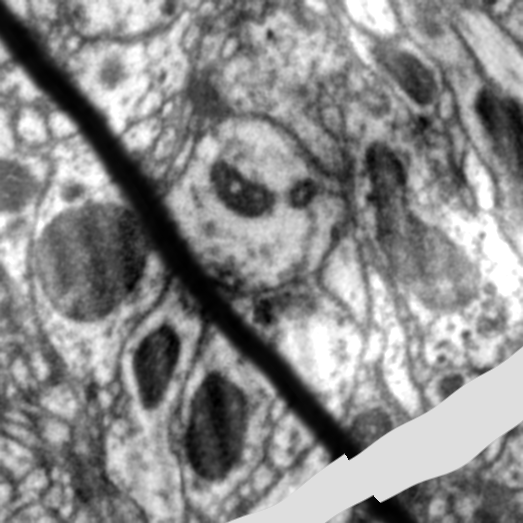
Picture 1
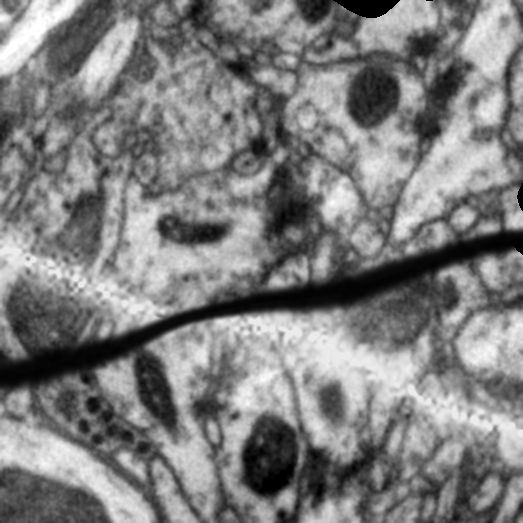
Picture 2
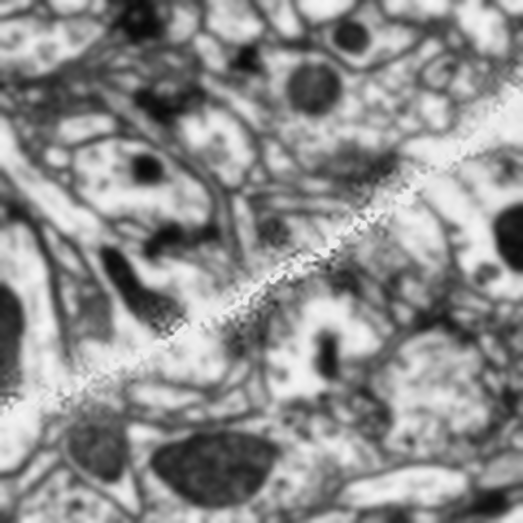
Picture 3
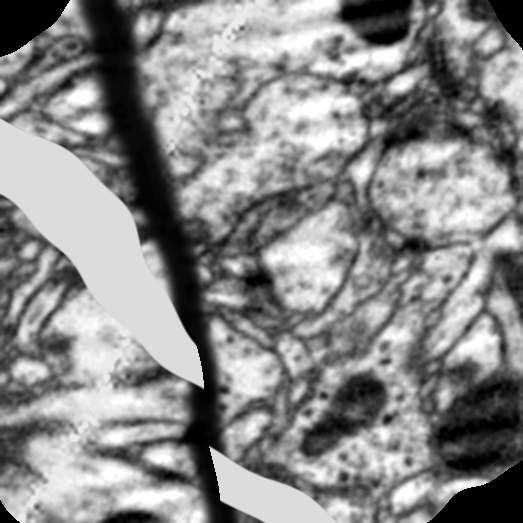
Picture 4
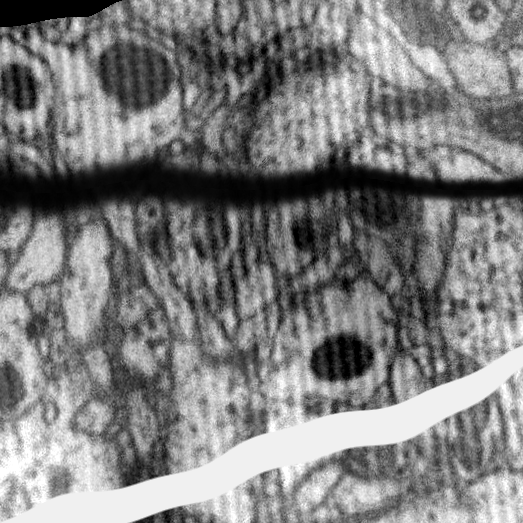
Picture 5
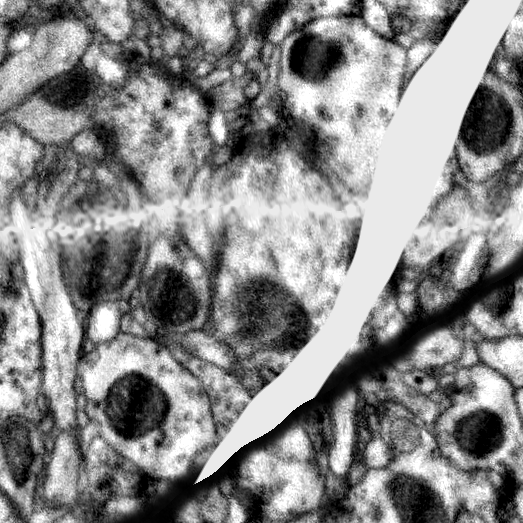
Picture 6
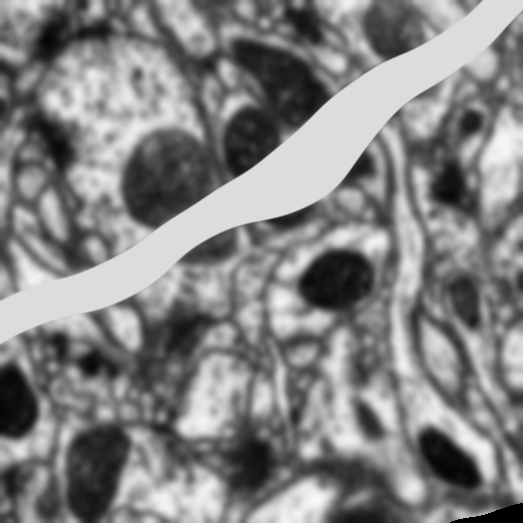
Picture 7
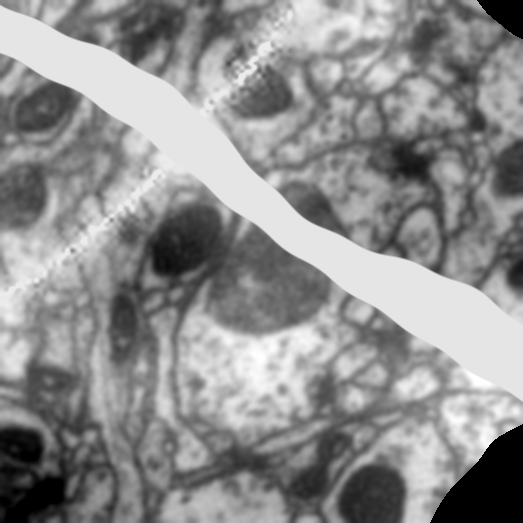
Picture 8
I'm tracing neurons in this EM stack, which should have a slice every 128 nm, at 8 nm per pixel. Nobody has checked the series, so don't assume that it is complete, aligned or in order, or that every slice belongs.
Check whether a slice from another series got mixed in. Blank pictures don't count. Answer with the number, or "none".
none

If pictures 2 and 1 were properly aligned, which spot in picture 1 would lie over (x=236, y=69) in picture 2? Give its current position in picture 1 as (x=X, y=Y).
(x=244, y=21)

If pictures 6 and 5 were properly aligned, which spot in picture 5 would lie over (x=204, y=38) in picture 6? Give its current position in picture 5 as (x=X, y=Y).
(x=262, y=38)

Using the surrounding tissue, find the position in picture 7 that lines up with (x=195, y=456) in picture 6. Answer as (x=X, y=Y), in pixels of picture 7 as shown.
(x=284, y=337)

